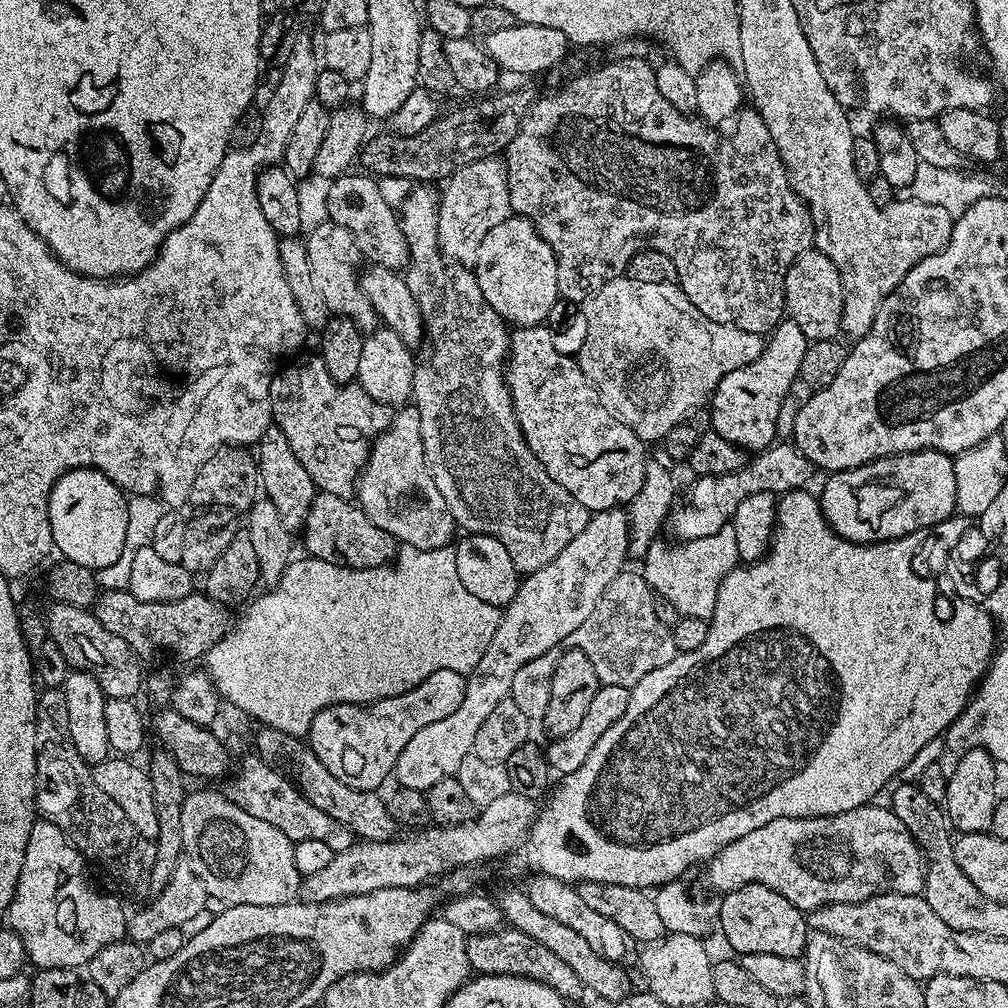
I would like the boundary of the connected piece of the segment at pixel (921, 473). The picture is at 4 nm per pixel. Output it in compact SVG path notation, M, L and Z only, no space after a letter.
M923 448L921 452L900 452L896 456L883 456L857 468L833 472L827 479L824 489L818 492L822 514L839 536L855 544L877 544L902 538L911 532L948 520L956 512L954 459L949 453L935 452L933 448Z

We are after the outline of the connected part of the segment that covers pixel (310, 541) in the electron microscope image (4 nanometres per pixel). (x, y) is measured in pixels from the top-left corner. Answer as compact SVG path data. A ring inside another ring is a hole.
M320 492L310 506L310 514L306 518L302 529L302 537L304 536L304 552L309 556L325 560L326 562L334 562L341 564L347 568L382 568L385 567L395 557L398 547L397 541L392 536L378 526L374 526L374 522L370 522L370 518L366 518L366 514L360 509L359 503L353 502L351 499L343 496L335 496L329 492Z

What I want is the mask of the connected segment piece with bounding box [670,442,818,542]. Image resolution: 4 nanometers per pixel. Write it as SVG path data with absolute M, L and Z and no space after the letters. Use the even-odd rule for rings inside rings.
M773 442L767 448L760 449L734 474L718 474L717 476L696 476L692 489L688 492L686 502L677 505L670 516L670 528L679 541L693 540L696 536L718 534L718 530L731 521L739 505L750 494L773 492L783 494L799 488L807 489L812 475L817 475L816 465L802 454L792 442ZM696 512L700 515L700 525L696 528Z

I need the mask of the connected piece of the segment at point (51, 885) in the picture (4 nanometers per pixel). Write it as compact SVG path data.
M40 818L30 830L30 842L26 842L26 858L22 858L22 874L18 874L18 886L8 907L7 927L16 931L25 947L29 961L42 968L83 969L88 961L106 946L125 939L126 912L112 896L99 892L88 881L86 861L73 844L69 844L64 831L48 820Z

